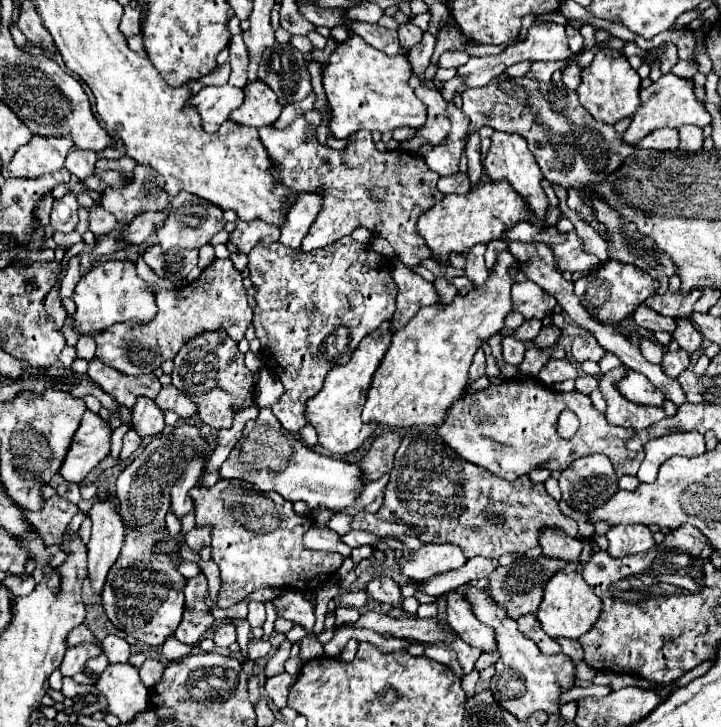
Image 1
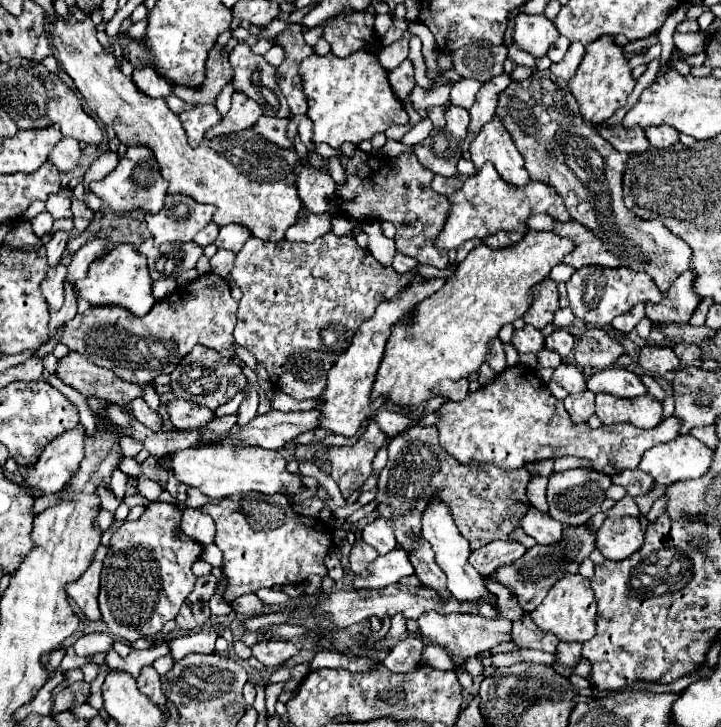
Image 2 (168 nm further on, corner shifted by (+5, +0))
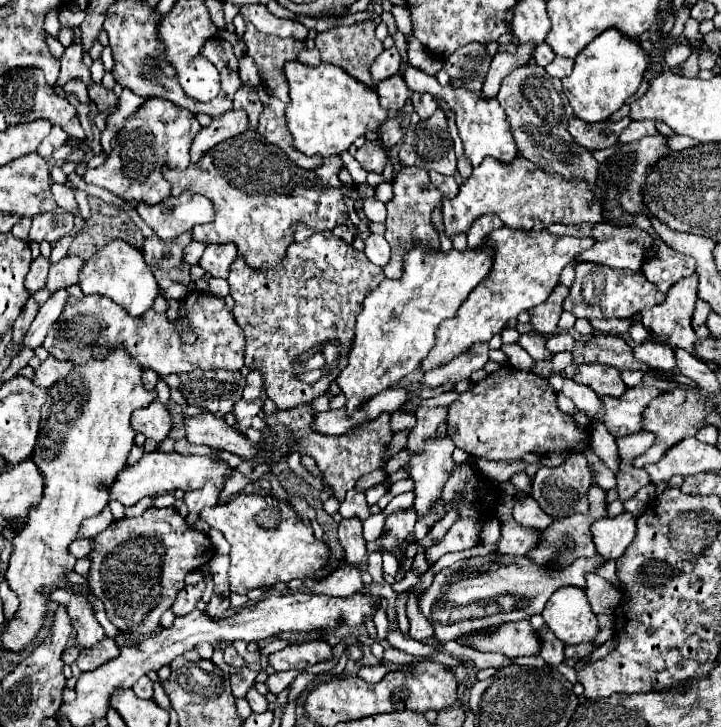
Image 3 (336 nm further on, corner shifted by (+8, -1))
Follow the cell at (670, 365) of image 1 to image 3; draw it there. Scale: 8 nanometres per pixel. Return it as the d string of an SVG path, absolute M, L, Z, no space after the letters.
M646 341L634 347L634 357L638 357L638 361L646 363L652 369L660 371L676 369L674 349L670 349L670 345L658 345L656 341Z

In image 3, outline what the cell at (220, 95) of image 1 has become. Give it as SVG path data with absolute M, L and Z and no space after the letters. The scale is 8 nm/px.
M148 99L118 131L112 155L100 167L86 169L84 181L104 187L124 201L156 205L170 195L170 183L162 177L162 167L188 167L190 145L200 129L202 125L188 109L182 109L172 101Z

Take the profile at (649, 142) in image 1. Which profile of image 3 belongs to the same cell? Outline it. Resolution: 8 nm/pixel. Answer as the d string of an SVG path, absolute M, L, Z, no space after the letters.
M572 117L568 123L570 135L588 149L608 149L618 143L620 133L630 123L630 117L624 117L622 121L600 121L600 123L586 123L578 117Z

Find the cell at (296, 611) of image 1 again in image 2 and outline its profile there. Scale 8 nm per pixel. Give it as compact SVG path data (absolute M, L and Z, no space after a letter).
M247 594L239 600L233 600L233 602L227 602L237 614L243 614L243 616L255 616L257 612L261 612L261 608L265 606L255 594Z

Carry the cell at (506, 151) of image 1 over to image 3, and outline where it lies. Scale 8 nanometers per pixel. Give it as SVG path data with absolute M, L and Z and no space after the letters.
M434 81L434 89L430 89L430 93L444 97L448 105L456 111L456 125L460 131L460 139L464 143L464 153L470 159L472 167L478 167L486 155L496 157L500 163L508 163L518 157L510 125L506 121L506 113L496 99L482 99L480 93L472 93L462 87L460 89L452 89L452 85L442 87L438 81Z

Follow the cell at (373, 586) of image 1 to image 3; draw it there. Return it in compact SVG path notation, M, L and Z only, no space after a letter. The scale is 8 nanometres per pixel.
M358 517L344 519L338 525L338 537L342 549L346 551L346 563L366 569L368 549L366 549L366 539L362 535L362 521Z

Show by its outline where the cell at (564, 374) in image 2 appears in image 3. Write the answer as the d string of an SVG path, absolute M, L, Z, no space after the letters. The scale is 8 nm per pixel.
M564 377L562 393L566 397L570 397L580 411L584 411L586 415L590 415L592 423L594 421L602 421L602 403L600 403L600 397L590 387L578 385L574 379Z

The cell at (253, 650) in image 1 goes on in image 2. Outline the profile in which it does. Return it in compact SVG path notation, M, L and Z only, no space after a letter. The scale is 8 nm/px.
M269 640L269 642L257 642L253 648L253 656L265 664L265 666L281 666L289 658L293 658L299 650L293 642L287 640Z

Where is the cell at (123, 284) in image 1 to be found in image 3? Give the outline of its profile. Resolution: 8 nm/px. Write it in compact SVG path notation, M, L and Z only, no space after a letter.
M122 239L104 245L102 249L98 249L98 253L94 253L94 257L90 257L90 261L82 267L78 285L84 291L84 295L92 295L92 293L106 295L118 305L122 305L134 317L146 313L158 295L156 279L152 271L146 267L142 253L136 247L124 243Z

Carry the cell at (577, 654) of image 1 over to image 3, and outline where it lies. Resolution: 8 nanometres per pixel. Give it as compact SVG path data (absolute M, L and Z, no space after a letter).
M580 643L580 645L566 645L564 647L564 655L566 657L572 657L572 659L582 659L590 651L594 651L594 645L592 643Z

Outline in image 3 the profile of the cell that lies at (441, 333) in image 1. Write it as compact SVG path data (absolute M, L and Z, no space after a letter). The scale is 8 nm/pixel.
M534 225L532 231L514 231L502 227L488 235L486 245L494 253L490 273L478 285L478 289L474 289L474 293L470 293L470 297L460 305L456 317L440 325L436 333L436 345L420 365L422 375L438 365L450 363L474 343L490 341L506 327L510 319L516 319L522 311L544 303L558 283L560 271L570 261L574 261L580 251L590 249L594 245L594 239L558 237L548 233L542 225Z

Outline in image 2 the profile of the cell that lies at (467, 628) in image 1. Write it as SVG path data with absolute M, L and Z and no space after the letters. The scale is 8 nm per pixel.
M417 536L415 548L409 550L409 562L413 564L413 570L415 570L417 578L421 580L421 584L425 584L427 588L437 588L437 592L441 592L443 600L447 600L451 596L451 592L447 590L447 584L445 584L445 572L437 566L433 550L423 540L423 536Z

